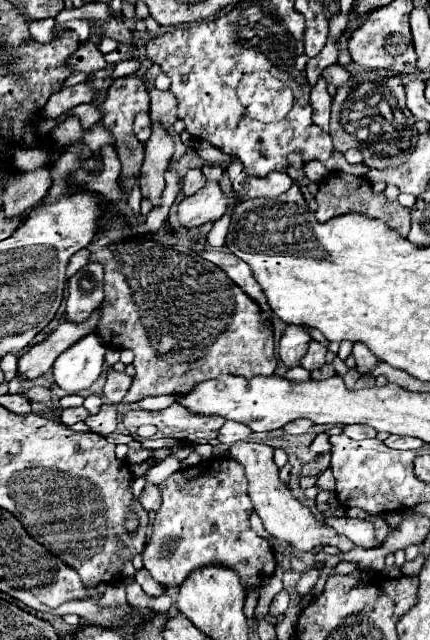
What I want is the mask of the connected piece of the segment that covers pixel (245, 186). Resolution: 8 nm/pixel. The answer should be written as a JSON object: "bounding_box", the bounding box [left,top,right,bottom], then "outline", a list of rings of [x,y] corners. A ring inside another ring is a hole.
{"bounding_box":[226,160,292,202],"outline":[[[234,160],[228,164],[226,174],[234,186],[234,192],[240,196],[240,202],[248,198],[274,198],[288,190],[292,184],[290,176],[284,172],[272,172],[266,178],[254,178],[248,176],[242,168],[240,160]]]}

